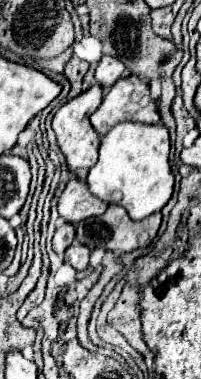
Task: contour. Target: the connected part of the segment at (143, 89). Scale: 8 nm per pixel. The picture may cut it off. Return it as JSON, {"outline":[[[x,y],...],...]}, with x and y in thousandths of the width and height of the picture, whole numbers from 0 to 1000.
{"outline":[[[637,198],[557,224],[507,277],[448,303],[448,319],[488,356],[527,356],[597,319],[796,325],[796,298],[736,224],[687,198]]]}

